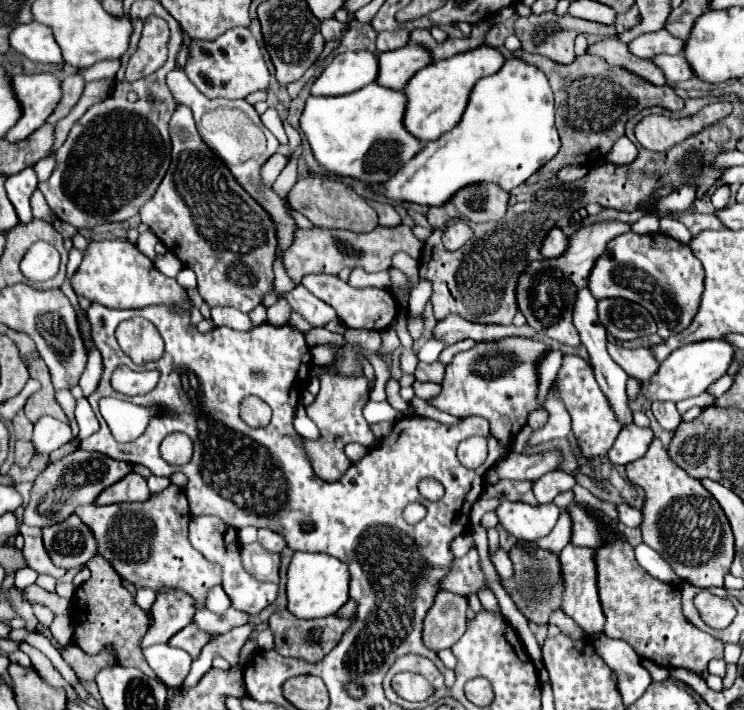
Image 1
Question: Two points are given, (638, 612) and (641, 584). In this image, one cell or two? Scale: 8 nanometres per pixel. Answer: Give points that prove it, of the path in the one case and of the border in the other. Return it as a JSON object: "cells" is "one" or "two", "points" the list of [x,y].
{"cells":"one","points":[[643,598]]}

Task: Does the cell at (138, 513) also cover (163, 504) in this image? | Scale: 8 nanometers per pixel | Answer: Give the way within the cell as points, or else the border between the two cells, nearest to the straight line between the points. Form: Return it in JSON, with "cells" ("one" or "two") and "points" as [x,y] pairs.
{"cells":"one","points":[[150,505]]}

